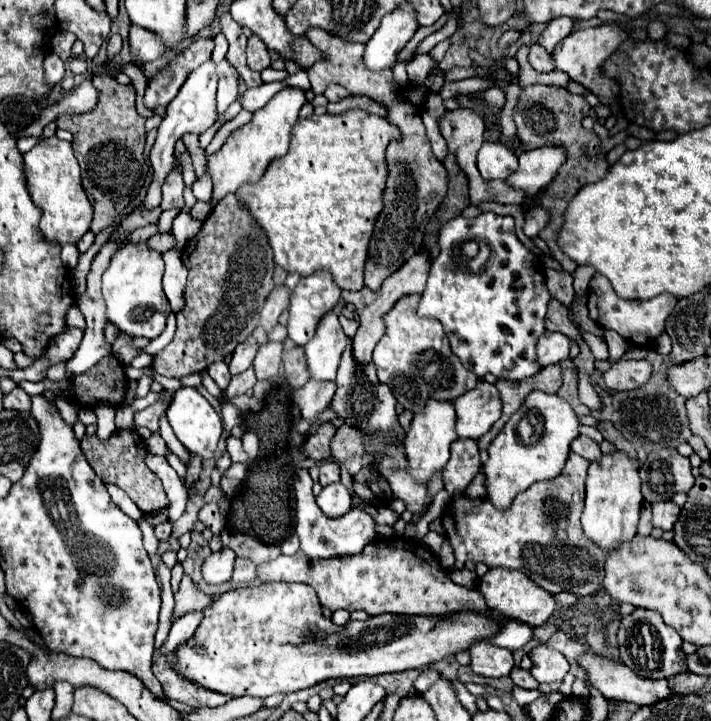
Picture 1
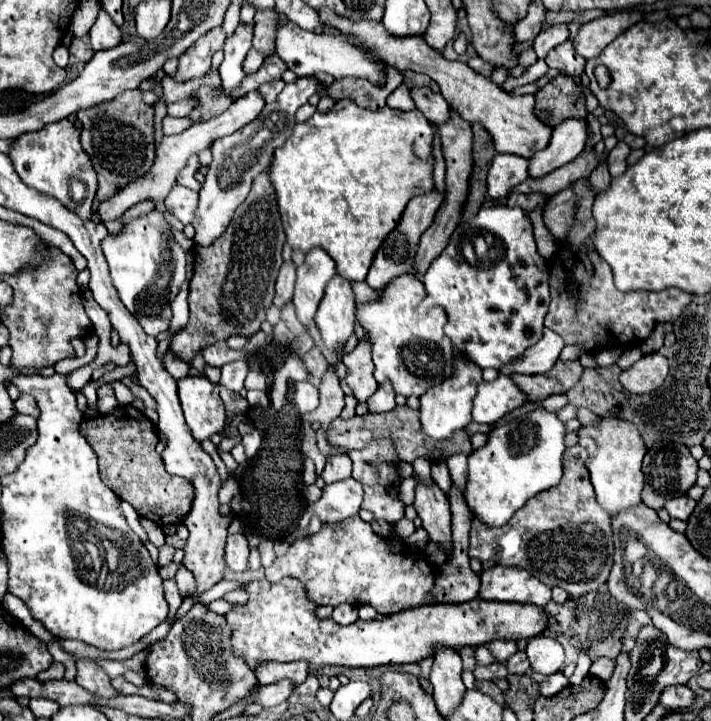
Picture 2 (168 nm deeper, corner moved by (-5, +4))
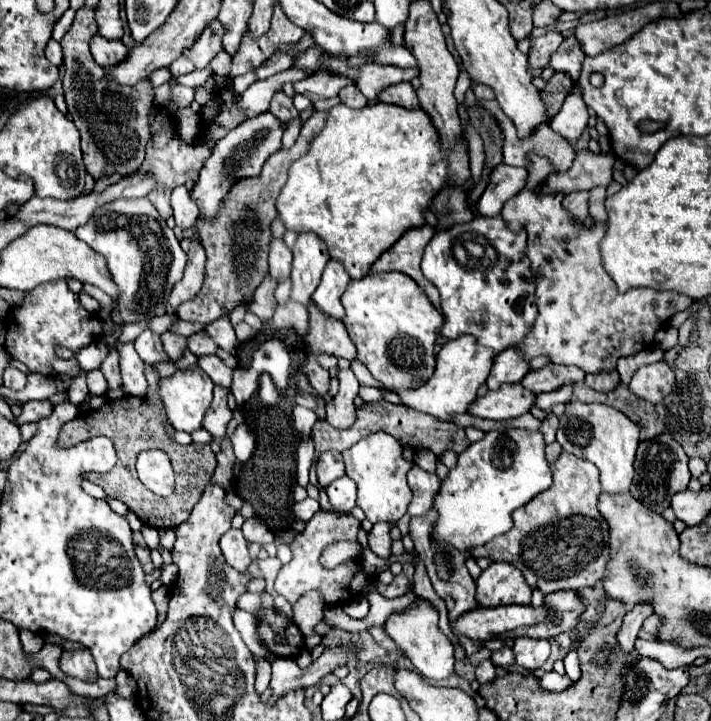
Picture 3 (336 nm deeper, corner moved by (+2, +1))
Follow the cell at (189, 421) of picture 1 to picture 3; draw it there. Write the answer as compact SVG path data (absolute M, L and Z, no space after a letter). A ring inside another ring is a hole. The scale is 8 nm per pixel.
M199 367L185 369L185 371L179 369L179 371L175 371L171 377L159 381L157 395L159 395L161 403L165 405L169 423L171 423L177 431L191 433L191 431L195 431L195 429L201 429L203 417L207 415L207 411L209 411L209 407L211 407L213 381L211 381L209 375L207 375L203 369L199 369Z

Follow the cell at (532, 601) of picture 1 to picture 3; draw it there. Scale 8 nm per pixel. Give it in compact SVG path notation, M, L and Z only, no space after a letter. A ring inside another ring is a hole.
M491 563L477 579L477 601L481 607L499 607L499 605L529 605L531 587L525 583L523 573L509 563Z

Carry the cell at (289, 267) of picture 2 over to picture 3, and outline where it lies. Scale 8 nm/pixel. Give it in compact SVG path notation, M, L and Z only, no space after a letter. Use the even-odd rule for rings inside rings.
M273 237L269 243L269 273L277 281L287 279L291 271L291 261L293 261L293 255L291 255L291 249L285 245L285 241Z

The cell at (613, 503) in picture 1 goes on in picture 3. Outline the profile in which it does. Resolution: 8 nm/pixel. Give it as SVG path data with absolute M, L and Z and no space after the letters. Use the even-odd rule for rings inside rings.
M569 401L565 405L565 413L559 417L557 441L561 447L577 457L583 457L601 473L601 489L609 493L629 491L633 479L633 461L639 445L639 425L633 423L621 411L607 407L603 403L581 403Z

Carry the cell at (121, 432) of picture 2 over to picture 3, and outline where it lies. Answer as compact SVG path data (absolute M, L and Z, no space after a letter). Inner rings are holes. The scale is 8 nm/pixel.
M125 395L115 401L105 401L105 405L101 409L81 413L73 421L65 423L61 427L57 447L73 447L95 435L109 437L117 449L117 465L105 475L87 473L85 479L97 483L109 497L123 501L127 505L127 509L133 511L145 525L155 527L155 529L163 529L163 527L175 529L189 517L193 505L201 499L201 495L215 471L217 461L215 461L215 453L211 451L211 447L207 443L201 445L201 443L193 442L183 446L172 440L163 425L165 420L166 416L149 399ZM145 449L161 449L168 454L175 472L175 489L169 497L155 495L137 479L135 459Z

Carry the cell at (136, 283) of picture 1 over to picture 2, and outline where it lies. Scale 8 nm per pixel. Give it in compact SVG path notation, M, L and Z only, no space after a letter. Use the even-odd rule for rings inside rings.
M156 210L144 214L132 220L132 224L126 224L118 236L108 236L108 240L104 240L104 256L122 304L140 322L144 332L158 336L160 332L168 330L172 318L170 302L186 278L186 252L174 240L172 230L162 214Z

